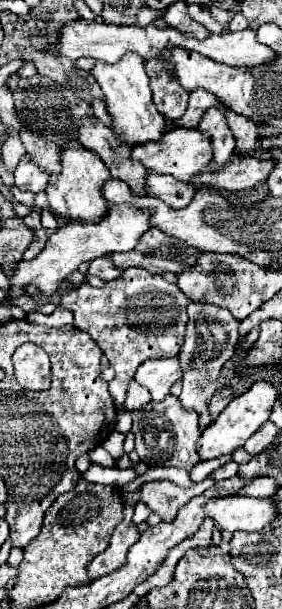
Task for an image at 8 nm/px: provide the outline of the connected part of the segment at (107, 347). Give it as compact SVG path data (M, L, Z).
M128 268L128 270L124 270L124 274L120 278L106 282L104 288L94 288L94 286L82 284L82 286L72 288L66 294L62 294L60 306L72 310L74 324L78 326L78 330L90 334L92 340L96 340L100 350L104 350L104 354L108 356L110 366L116 370L116 378L110 382L110 394L118 406L122 406L126 400L126 384L134 378L138 364L142 364L150 358L170 358L180 352L182 340L184 340L184 330L186 330L186 316L184 316L186 308L176 306L176 292L178 290L174 288L174 284L170 284L162 292L160 290L154 292L150 272L146 272L142 268Z

